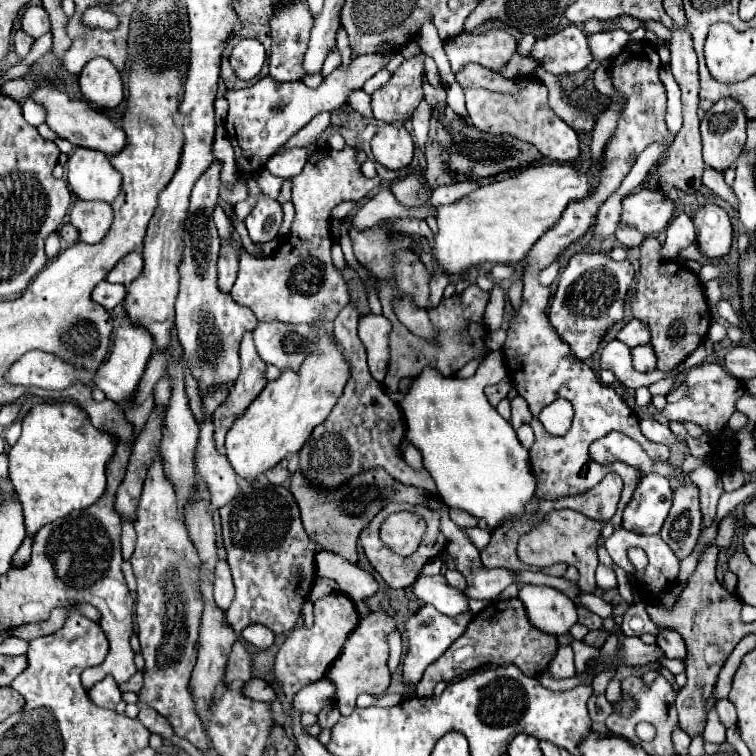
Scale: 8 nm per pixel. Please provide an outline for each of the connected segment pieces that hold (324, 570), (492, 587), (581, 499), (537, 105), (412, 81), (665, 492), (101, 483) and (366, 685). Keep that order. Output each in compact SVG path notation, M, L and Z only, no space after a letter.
M320 552L316 556L316 574L336 580L340 584L340 592L352 598L352 602L366 600L378 590L376 580L368 572L334 552Z
M448 508L442 512L442 534L448 540L448 552L452 554L456 568L464 574L468 588L466 596L476 600L498 600L500 592L514 582L514 576L504 568L484 568L478 548L464 536L464 532L450 520Z
M608 474L600 484L596 484L594 488L590 488L582 494L558 498L558 500L552 500L552 502L540 500L540 518L544 520L544 516L552 510L570 508L570 510L576 510L576 512L580 512L588 518L598 518L602 522L608 522L616 512L620 492L622 492L620 476Z
M530 82L526 88L516 96L496 96L494 92L486 90L464 90L466 94L466 108L474 128L488 134L508 134L518 140L524 140L536 146L542 156L552 162L566 162L572 164L578 158L578 136L576 132L562 122L552 108L548 106L548 88L542 82Z
M424 54L404 60L392 78L372 94L374 118L384 124L406 122L422 100Z
M648 474L640 480L640 484L636 486L634 490L634 496L632 496L632 502L626 506L624 510L624 520L622 520L622 526L630 532L636 532L636 534L658 534L668 512L670 512L670 506L672 506L672 488L670 488L670 482L664 480L664 476L656 476L656 474Z
M70 402L36 404L22 420L22 436L8 452L8 476L16 488L20 504L24 508L26 536L36 534L44 524L68 516L72 510L84 510L92 506L106 488L104 464L112 454L112 436L104 436L96 430L88 414Z
M372 612L368 618L362 618L358 626L348 636L342 654L334 660L330 670L326 672L326 678L334 682L336 694L334 694L334 706L340 710L342 716L352 714L358 694L370 694L370 696L382 696L386 688L390 686L390 670L386 666L388 660L388 644L386 636L396 630L396 620L390 612Z

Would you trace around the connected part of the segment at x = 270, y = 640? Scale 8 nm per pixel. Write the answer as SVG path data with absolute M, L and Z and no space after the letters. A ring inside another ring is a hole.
M252 624L252 626L244 628L240 636L242 636L244 642L248 642L256 648L270 648L274 644L274 634L260 624Z

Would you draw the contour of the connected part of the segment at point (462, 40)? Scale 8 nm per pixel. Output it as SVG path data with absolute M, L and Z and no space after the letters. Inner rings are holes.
M498 28L488 30L486 34L462 32L460 36L444 42L444 50L452 72L458 72L468 62L476 62L490 70L500 70L516 52L516 40L506 30Z

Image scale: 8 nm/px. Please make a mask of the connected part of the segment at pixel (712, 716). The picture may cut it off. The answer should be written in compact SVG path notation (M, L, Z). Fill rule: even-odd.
M712 706L712 712L708 714L708 722L706 722L706 730L704 730L704 740L706 742L716 742L716 744L726 740L726 728L720 722L718 712L716 712L714 706Z

